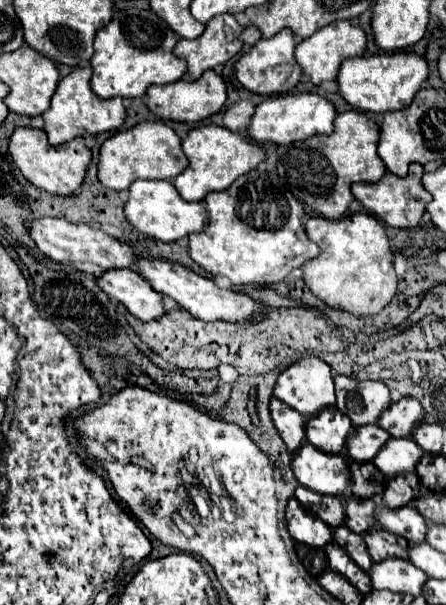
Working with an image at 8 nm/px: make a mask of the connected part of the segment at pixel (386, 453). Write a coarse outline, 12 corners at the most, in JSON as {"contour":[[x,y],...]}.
{"contour":[[389,438],[373,464],[385,476],[415,472],[423,450],[411,438]]}

